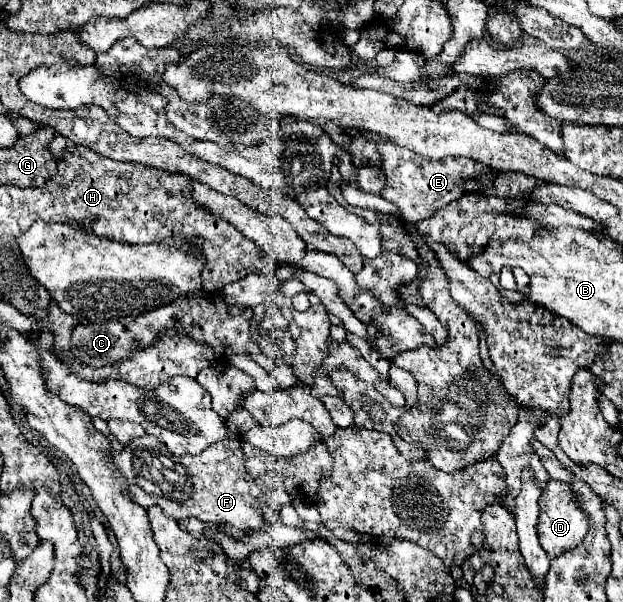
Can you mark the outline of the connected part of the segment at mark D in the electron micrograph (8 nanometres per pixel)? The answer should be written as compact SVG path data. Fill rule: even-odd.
M550 481L548 487L542 491L538 535L540 535L542 549L548 553L550 559L562 555L568 549L574 549L582 541L582 537L588 533L588 517L582 511L576 497L578 497L576 491L564 481Z

